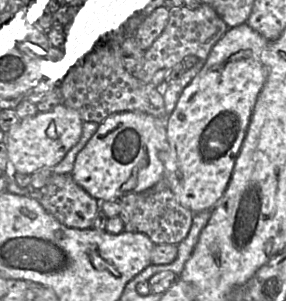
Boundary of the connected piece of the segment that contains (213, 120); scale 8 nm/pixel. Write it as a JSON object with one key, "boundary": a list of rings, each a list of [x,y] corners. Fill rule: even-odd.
{"boundary":[[[247,23],[228,28],[213,46],[203,68],[181,92],[173,111],[166,116],[168,155],[164,161],[163,178],[177,201],[192,213],[212,210],[229,184],[250,127],[257,98],[267,79],[261,57],[268,44],[269,41]]]}

